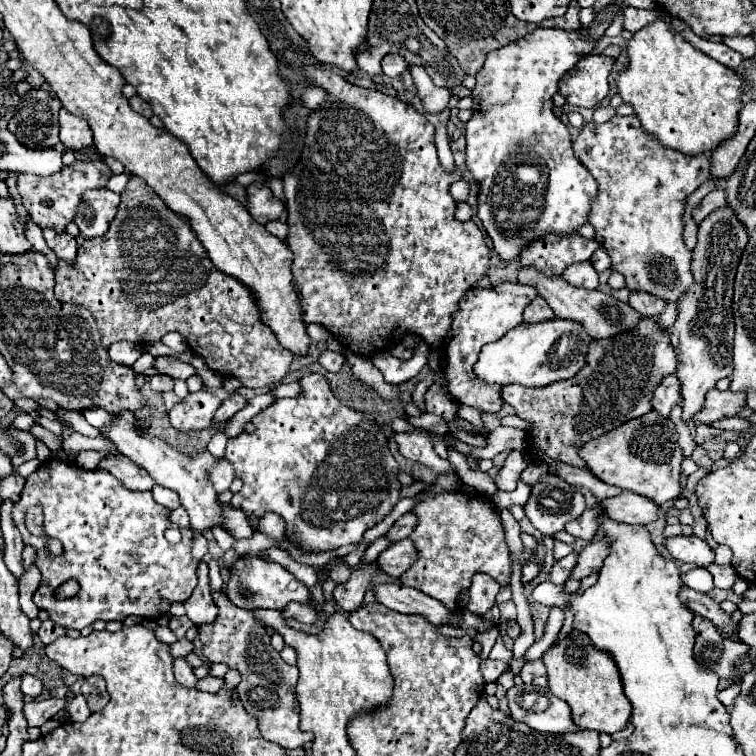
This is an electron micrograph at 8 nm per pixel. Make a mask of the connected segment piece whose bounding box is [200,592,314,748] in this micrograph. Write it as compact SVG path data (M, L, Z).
M212 592L212 598L218 606L218 616L212 624L200 626L202 640L202 656L208 662L224 662L228 668L236 668L242 676L238 684L238 696L244 710L258 720L260 734L282 748L300 748L306 742L312 742L310 732L302 732L298 728L298 700L296 700L296 682L298 668L288 666L280 654L270 646L270 636L266 632L266 624L256 618L250 610L234 606L224 592Z

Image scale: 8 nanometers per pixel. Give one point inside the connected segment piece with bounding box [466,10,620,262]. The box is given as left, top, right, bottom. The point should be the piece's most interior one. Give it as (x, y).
(531, 183)

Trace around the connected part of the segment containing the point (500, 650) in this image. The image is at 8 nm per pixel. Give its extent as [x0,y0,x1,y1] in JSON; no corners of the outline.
[491,637,513,671]

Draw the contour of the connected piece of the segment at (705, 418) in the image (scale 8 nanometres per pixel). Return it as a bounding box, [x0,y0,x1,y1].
[694,388,746,424]

